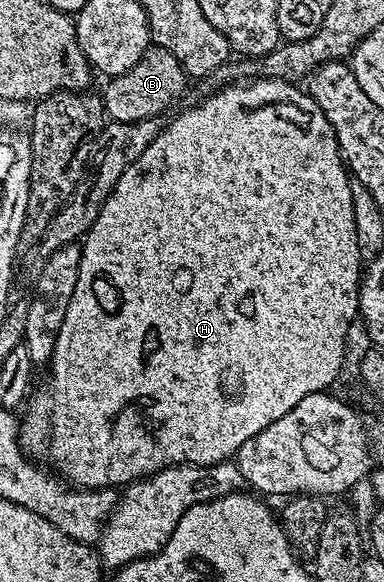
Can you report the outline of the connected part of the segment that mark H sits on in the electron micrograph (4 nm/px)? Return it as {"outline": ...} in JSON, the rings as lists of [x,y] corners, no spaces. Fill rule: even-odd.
{"outline":[[[258,78],[245,80],[240,84],[222,86],[208,98],[202,98],[193,105],[197,106],[183,111],[178,118],[170,117],[166,121],[165,127],[159,132],[159,136],[155,136],[153,143],[145,149],[143,156],[139,156],[139,160],[135,160],[135,164],[131,164],[131,168],[127,168],[127,172],[123,172],[123,176],[119,176],[115,188],[101,206],[99,216],[95,216],[95,224],[91,224],[91,228],[85,233],[84,239],[80,243],[79,280],[75,280],[75,293],[71,296],[71,304],[67,304],[67,316],[63,319],[63,328],[59,328],[55,340],[55,352],[47,364],[49,375],[46,376],[45,383],[41,387],[38,385],[32,391],[31,397],[24,407],[24,410],[26,409],[25,418],[23,414],[19,422],[19,441],[22,450],[34,459],[46,458],[58,470],[56,473],[66,483],[77,488],[86,490],[124,488],[130,482],[138,482],[141,478],[157,474],[169,466],[186,464],[214,466],[220,462],[228,462],[236,455],[239,448],[243,448],[243,444],[247,444],[247,440],[259,436],[259,432],[263,432],[263,428],[267,428],[267,424],[275,424],[275,420],[279,420],[279,416],[287,416],[287,412],[291,412],[291,408],[295,408],[295,404],[299,404],[299,400],[303,400],[303,396],[328,391],[329,385],[340,376],[341,369],[345,366],[345,341],[349,338],[349,329],[352,328],[353,321],[355,323],[358,321],[361,308],[363,261],[356,243],[355,205],[352,203],[354,183],[351,181],[345,160],[341,157],[341,149],[337,143],[335,132],[331,128],[327,116],[323,116],[323,108],[319,108],[319,104],[315,104],[313,97],[300,85],[280,82],[277,78]]]}

